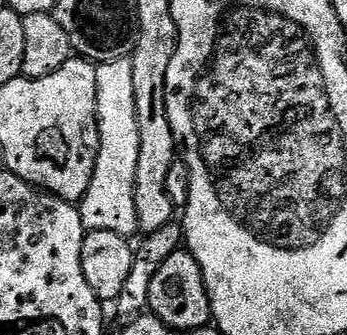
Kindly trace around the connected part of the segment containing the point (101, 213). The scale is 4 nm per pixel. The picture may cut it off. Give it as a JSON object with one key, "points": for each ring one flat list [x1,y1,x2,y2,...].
{"points":[[120,56,117,60,96,65,97,125,99,154,95,174,87,194,79,202,81,221,86,230,111,230,126,238,138,235,135,214,135,166,139,166,139,118,135,114,135,78,132,59]]}

